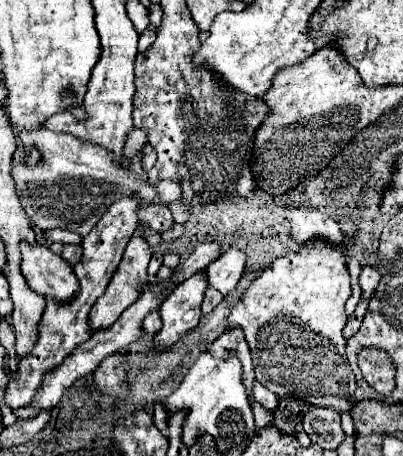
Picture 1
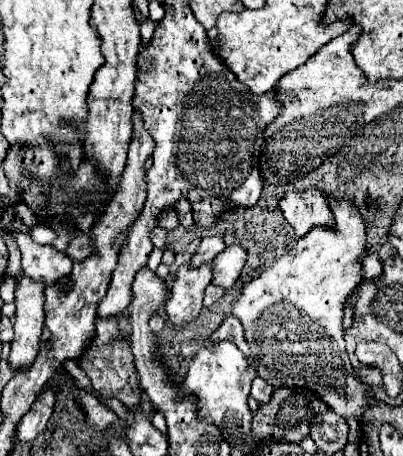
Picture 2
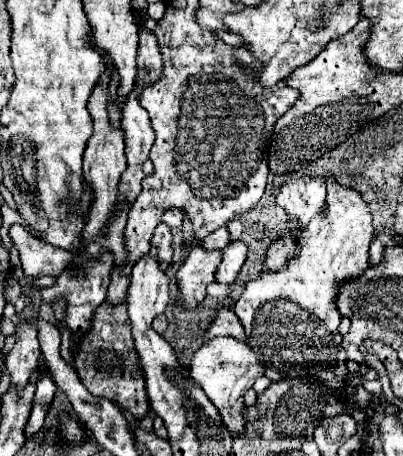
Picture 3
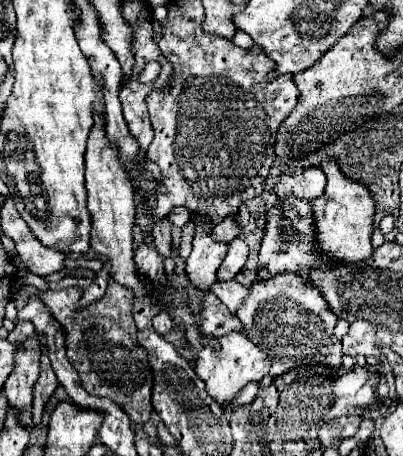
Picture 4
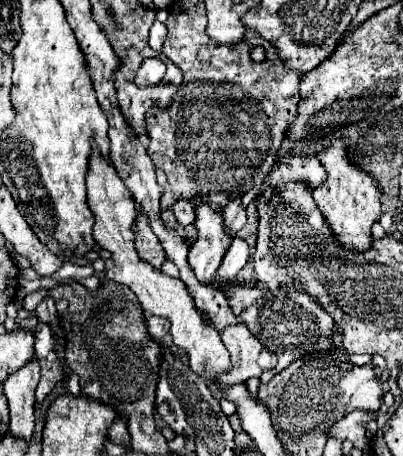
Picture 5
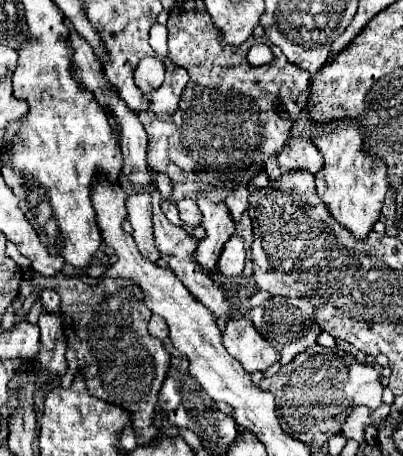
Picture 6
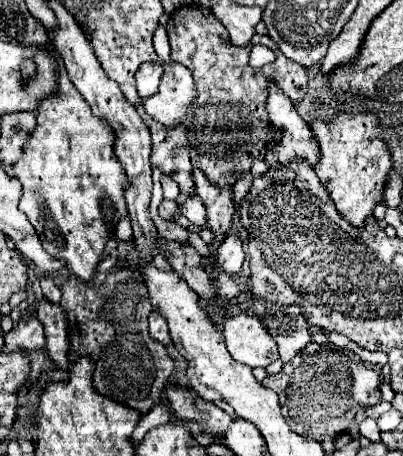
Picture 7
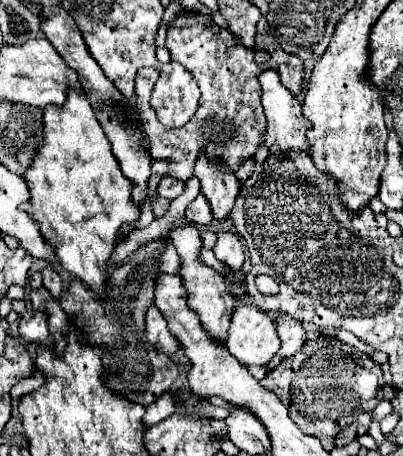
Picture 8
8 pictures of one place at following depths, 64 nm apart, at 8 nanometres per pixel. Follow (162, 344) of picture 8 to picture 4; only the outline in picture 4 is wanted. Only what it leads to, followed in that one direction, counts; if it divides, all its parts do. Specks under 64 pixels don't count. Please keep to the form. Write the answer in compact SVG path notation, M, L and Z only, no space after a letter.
M160 312L160 314L156 314L156 316L152 318L152 326L154 326L154 330L156 330L160 336L164 336L164 334L172 328L172 320L170 320L170 316L168 316L166 312Z

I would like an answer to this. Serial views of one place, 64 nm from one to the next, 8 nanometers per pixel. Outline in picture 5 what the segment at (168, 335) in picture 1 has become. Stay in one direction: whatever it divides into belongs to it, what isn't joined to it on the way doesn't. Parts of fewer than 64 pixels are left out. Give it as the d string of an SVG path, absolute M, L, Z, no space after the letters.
M206 202L196 208L196 228L198 240L188 252L188 264L194 270L196 278L208 284L214 282L216 270L224 252L228 250L228 244L232 242L232 236L224 228L222 212L212 210Z

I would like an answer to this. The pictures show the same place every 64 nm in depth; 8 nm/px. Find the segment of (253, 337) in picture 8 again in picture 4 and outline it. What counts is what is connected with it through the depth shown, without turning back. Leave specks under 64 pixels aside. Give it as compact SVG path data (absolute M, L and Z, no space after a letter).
M244 330L238 332L228 332L218 338L220 342L220 352L214 352L212 348L204 348L202 354L196 360L196 374L206 382L208 394L220 404L226 406L232 398L238 396L238 392L250 382L250 380L262 380L264 374L268 374L272 360L258 344L254 344Z

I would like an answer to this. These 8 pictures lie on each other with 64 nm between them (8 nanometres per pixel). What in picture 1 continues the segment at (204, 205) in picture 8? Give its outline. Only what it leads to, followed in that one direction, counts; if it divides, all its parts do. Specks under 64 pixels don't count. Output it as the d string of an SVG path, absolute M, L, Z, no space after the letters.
M154 204L154 206L142 206L140 208L140 222L158 230L158 232L166 232L174 226L172 220L172 212L168 206L164 204Z

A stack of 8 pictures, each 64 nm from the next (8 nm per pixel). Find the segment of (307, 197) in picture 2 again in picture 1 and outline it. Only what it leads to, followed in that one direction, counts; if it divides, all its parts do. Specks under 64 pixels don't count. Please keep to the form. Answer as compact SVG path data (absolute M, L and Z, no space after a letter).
M286 204L284 214L288 222L292 224L292 236L298 244L312 240L312 236L324 236L326 240L332 240L334 244L342 242L342 232L338 222L332 220L330 216L324 216L318 208Z

